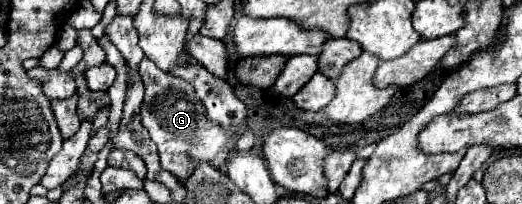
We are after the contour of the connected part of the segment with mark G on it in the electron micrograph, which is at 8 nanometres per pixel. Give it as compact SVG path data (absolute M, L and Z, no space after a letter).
M149 58L141 60L139 74L145 84L145 98L141 104L141 124L149 130L151 140L159 148L161 168L169 170L179 184L193 174L199 162L207 162L213 168L223 168L229 150L233 150L235 142L229 142L229 134L219 126L213 126L209 118L205 118L205 106L197 102L193 86L175 74L159 70Z

